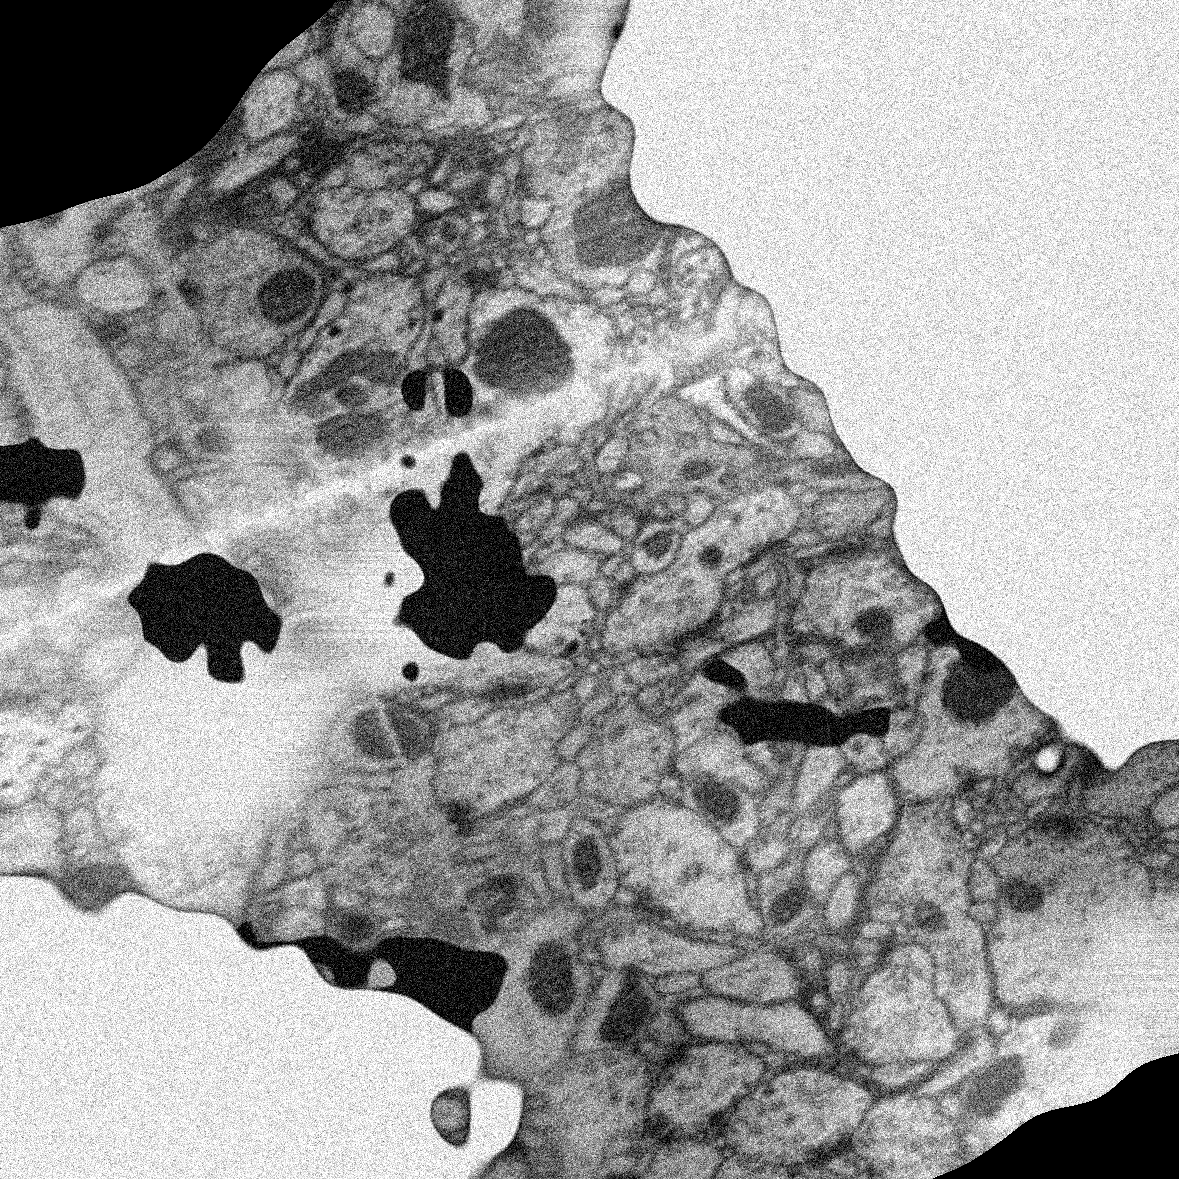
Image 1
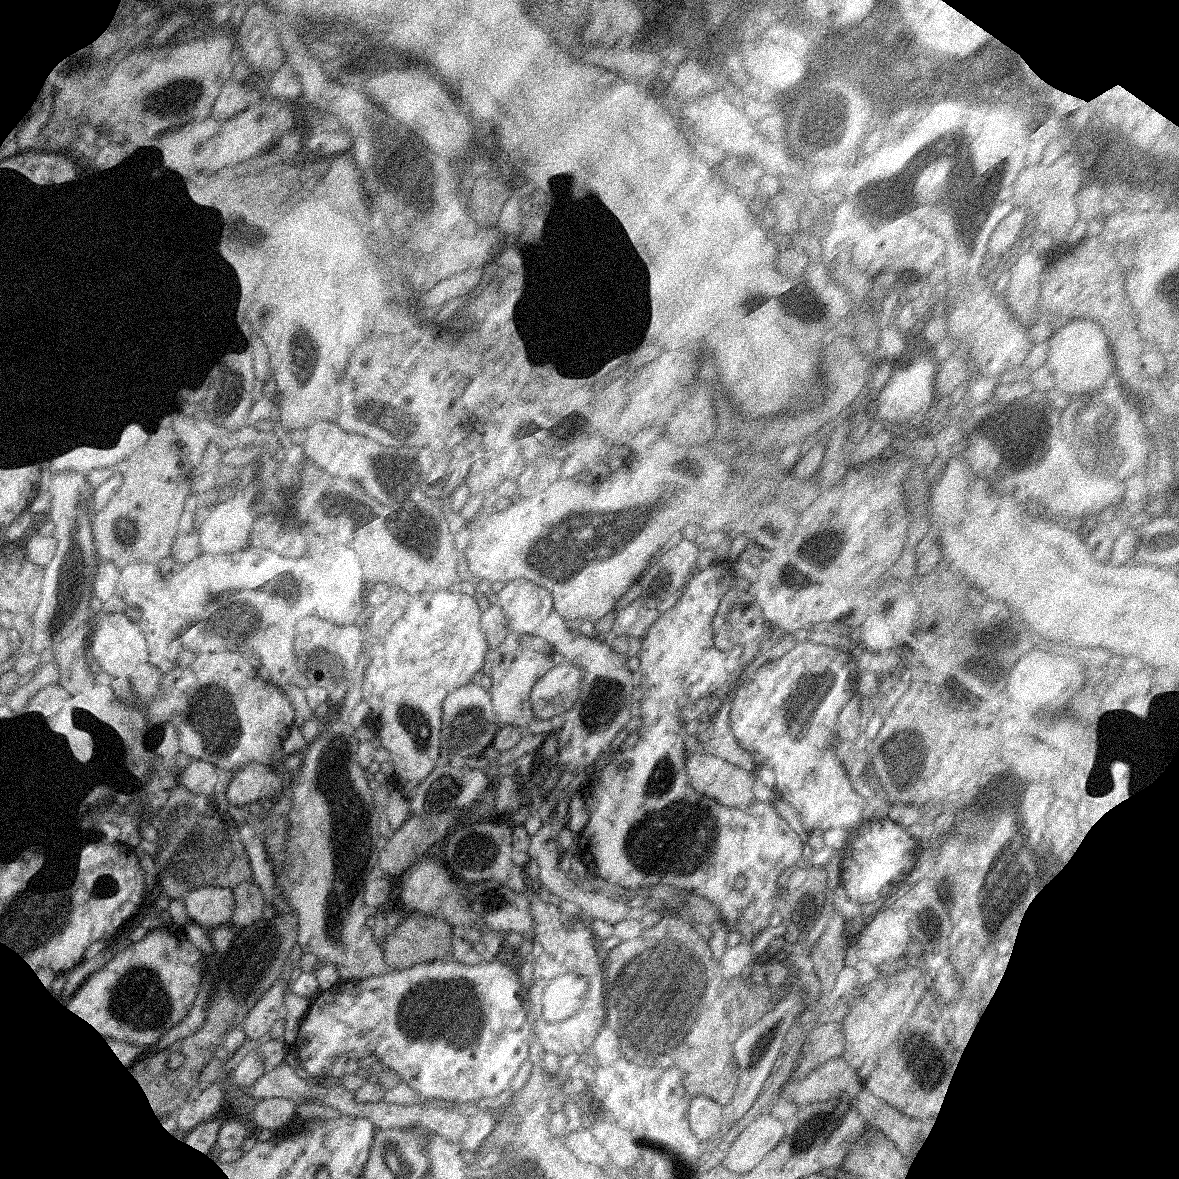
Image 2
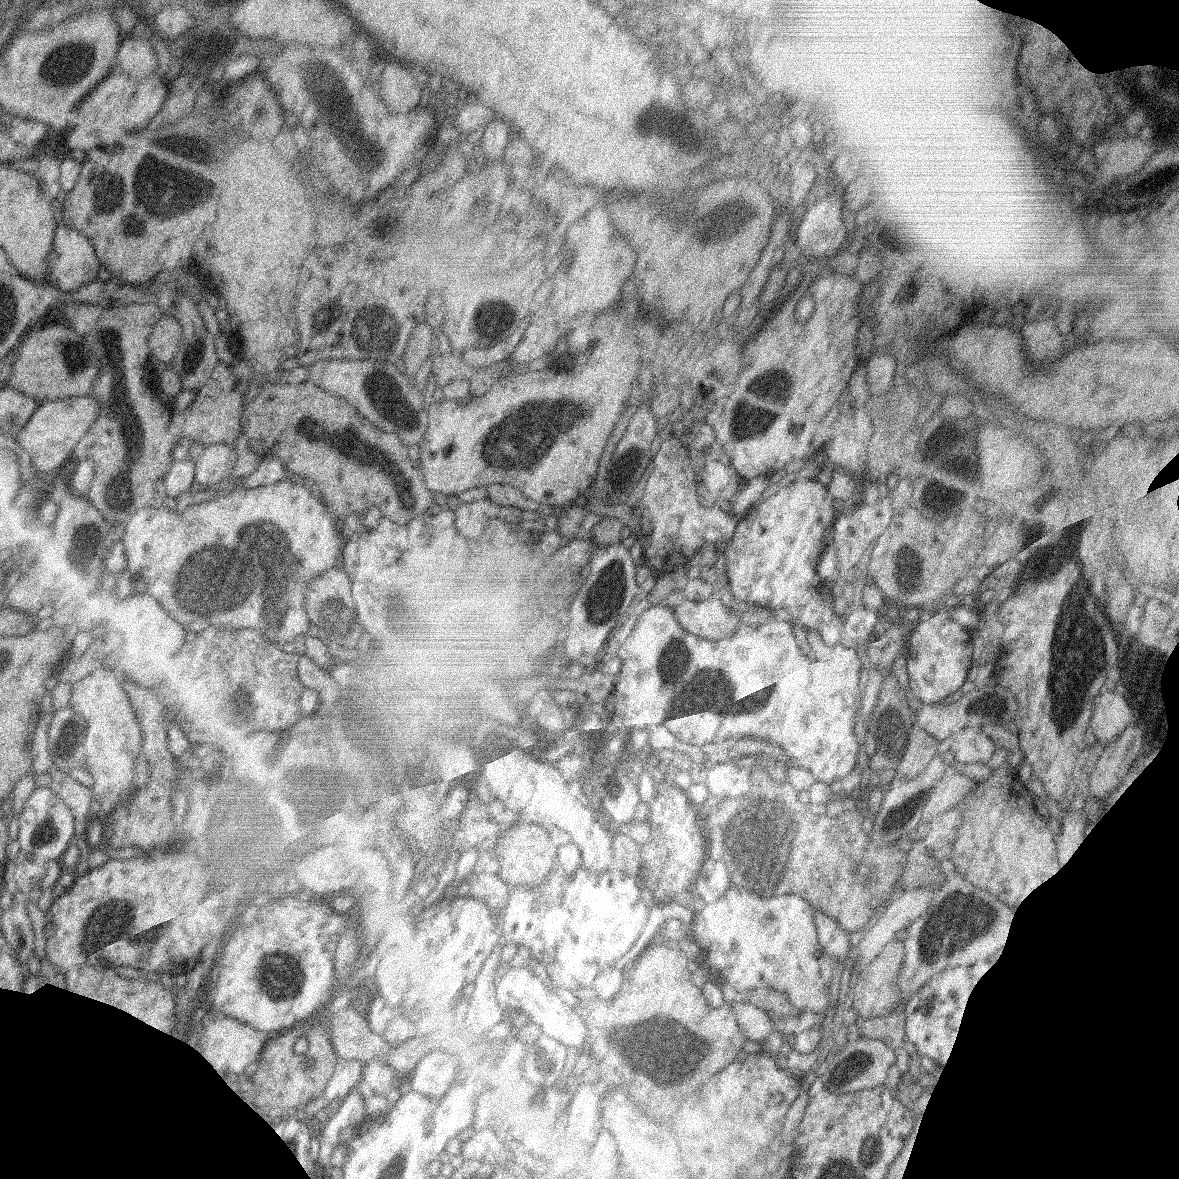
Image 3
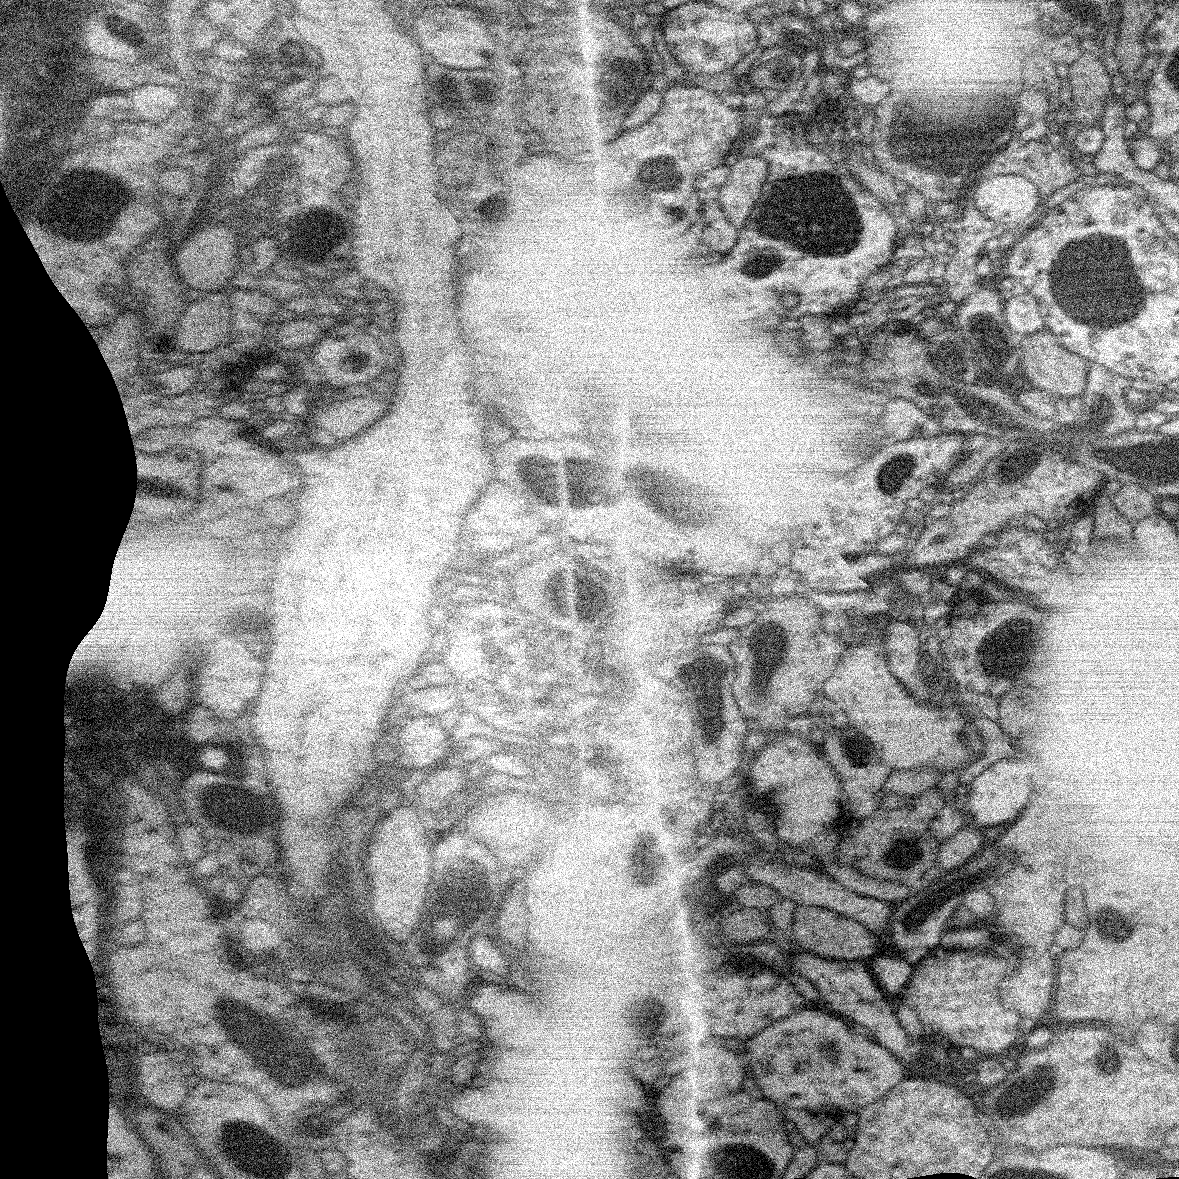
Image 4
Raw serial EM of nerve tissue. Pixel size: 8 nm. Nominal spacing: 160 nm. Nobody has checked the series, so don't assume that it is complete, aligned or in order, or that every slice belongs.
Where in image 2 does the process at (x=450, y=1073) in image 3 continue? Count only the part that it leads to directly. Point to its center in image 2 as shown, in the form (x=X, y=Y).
(x=273, y=1114)

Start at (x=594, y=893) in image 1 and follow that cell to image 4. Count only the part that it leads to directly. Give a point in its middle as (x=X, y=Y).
(x=708, y=673)

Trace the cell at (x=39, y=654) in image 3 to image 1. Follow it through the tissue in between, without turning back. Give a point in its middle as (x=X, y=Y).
(x=1077, y=906)

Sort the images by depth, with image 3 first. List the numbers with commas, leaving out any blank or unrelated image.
3, 2, 4, 1

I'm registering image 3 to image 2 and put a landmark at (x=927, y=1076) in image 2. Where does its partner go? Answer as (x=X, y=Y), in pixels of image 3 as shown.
(x=1036, y=858)

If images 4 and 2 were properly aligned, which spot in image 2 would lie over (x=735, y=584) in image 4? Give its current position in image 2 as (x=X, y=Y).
(x=477, y=537)

